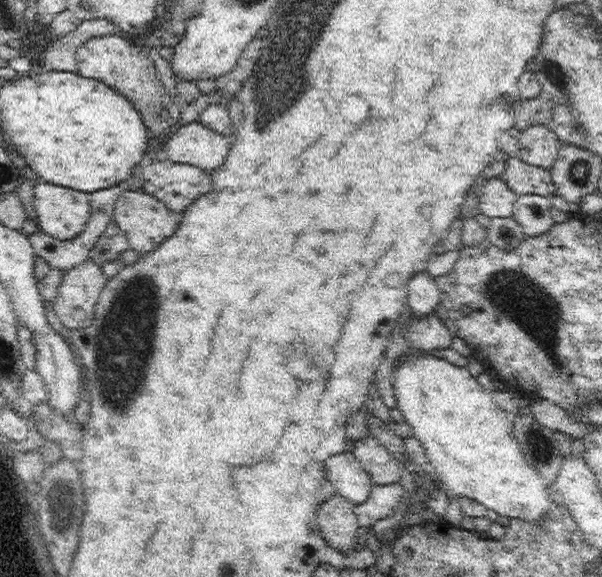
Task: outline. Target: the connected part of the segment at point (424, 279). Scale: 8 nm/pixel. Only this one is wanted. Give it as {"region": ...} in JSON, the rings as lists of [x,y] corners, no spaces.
{"region":[[[426,273],[415,276],[409,284],[407,307],[414,319],[434,315],[439,305],[440,291],[433,277]]]}

